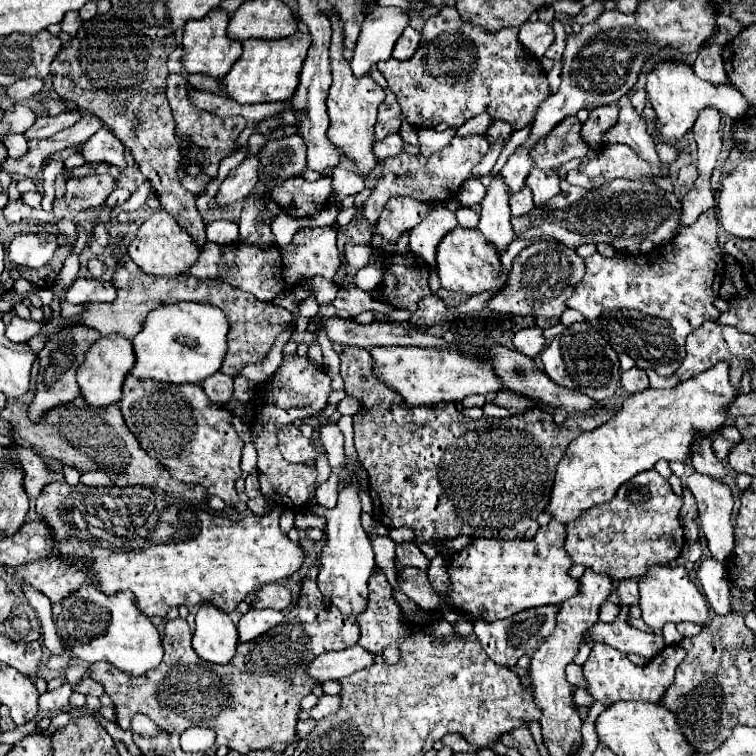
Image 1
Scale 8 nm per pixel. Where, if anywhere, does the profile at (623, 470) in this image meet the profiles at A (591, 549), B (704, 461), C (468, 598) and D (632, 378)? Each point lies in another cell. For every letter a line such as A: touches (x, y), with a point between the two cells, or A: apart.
A: touches (612, 497)
B: touches (695, 442)
C: touches (559, 521)
D: touches (640, 391)

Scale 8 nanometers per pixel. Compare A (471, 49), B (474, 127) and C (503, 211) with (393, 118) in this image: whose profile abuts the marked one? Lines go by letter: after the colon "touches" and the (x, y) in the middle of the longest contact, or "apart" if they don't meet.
A: touches (396, 99)
B: apart
C: apart

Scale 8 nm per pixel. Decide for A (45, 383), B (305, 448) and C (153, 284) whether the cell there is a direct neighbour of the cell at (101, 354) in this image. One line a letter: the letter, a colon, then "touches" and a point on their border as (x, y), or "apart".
A: touches (79, 367)
B: apart
C: touches (117, 334)

